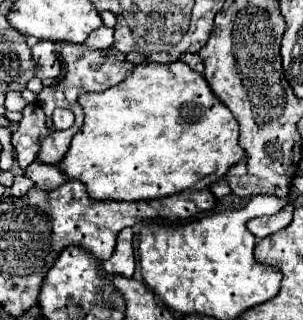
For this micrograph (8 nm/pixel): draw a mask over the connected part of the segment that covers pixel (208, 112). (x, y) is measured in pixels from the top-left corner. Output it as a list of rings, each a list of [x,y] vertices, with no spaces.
[[[186,62],[138,64],[120,84],[106,92],[82,94],[84,126],[72,138],[70,150],[60,162],[68,178],[80,178],[94,200],[154,200],[184,190],[206,190],[218,182],[230,166],[244,160],[238,144],[238,122],[232,112],[212,94],[212,88]]]

